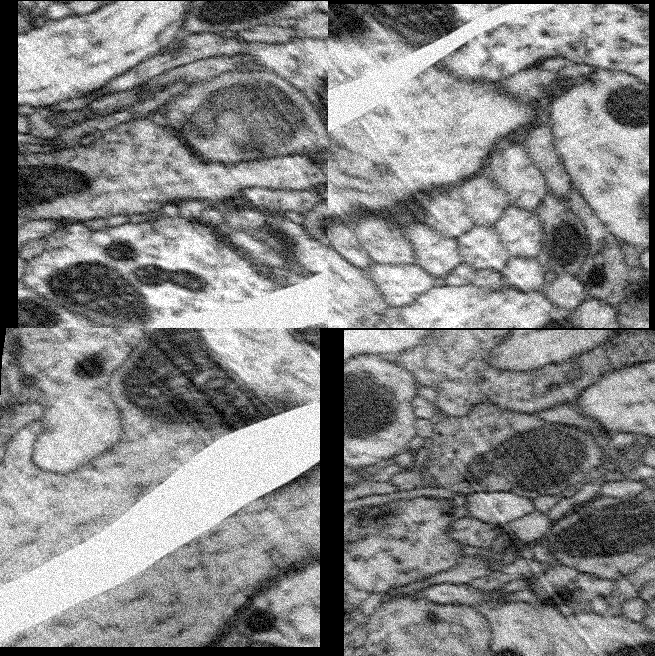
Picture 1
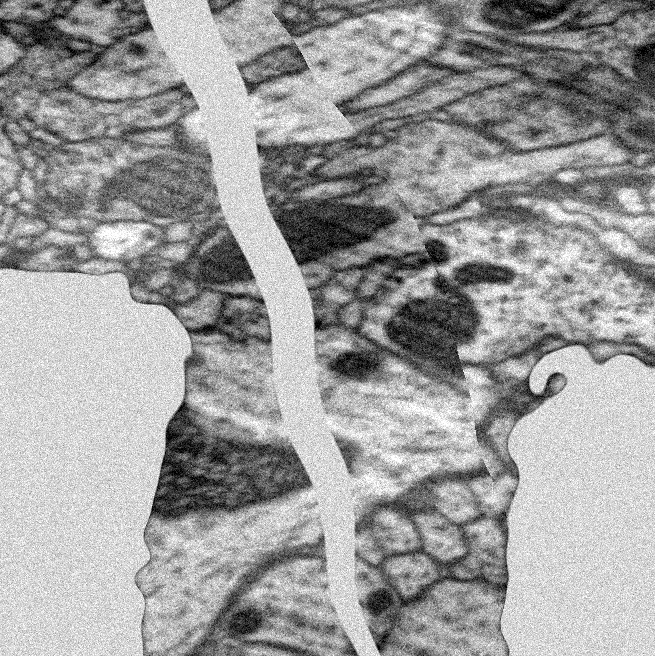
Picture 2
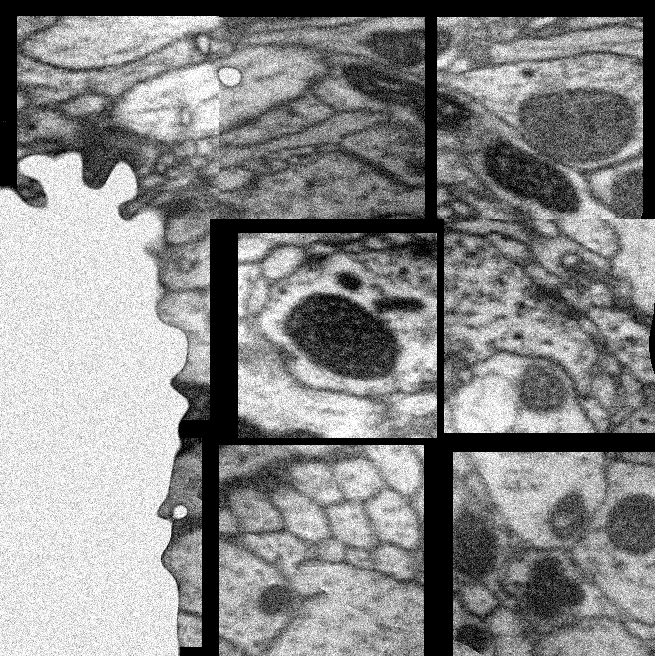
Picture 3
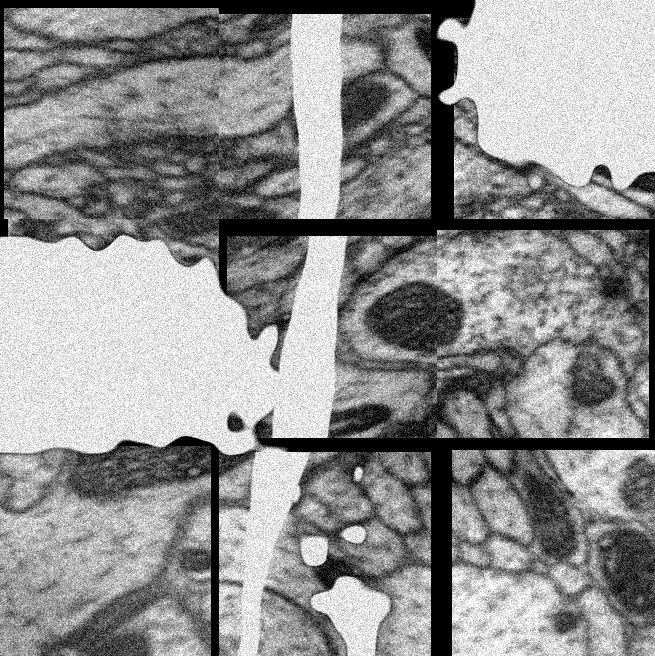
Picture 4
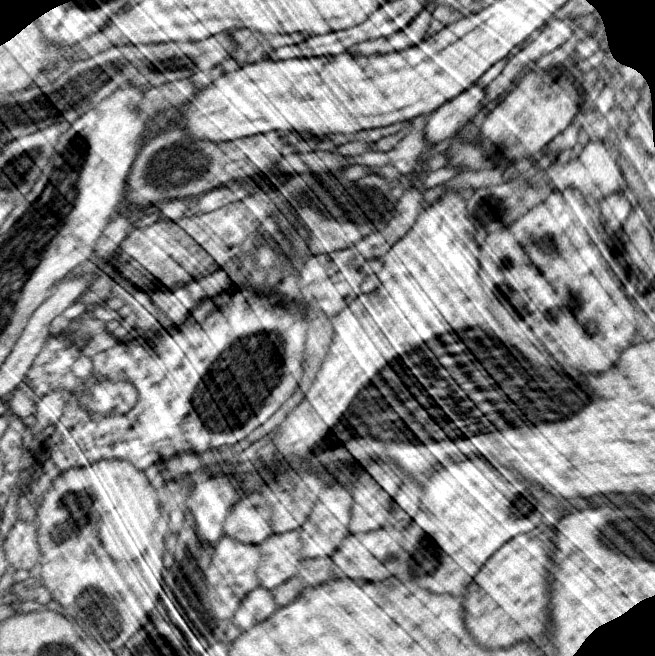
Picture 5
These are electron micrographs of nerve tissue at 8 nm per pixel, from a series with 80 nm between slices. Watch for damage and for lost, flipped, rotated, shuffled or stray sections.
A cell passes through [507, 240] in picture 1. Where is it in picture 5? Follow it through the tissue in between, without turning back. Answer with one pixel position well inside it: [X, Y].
[230, 577]

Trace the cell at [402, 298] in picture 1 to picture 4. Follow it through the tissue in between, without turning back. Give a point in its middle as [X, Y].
[372, 549]

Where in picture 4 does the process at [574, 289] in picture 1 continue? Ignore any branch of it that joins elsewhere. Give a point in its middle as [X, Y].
[569, 578]

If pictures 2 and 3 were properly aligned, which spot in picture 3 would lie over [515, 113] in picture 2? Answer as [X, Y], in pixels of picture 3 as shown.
[405, 152]

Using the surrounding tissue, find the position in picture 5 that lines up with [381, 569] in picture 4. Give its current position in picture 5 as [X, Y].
[374, 579]

